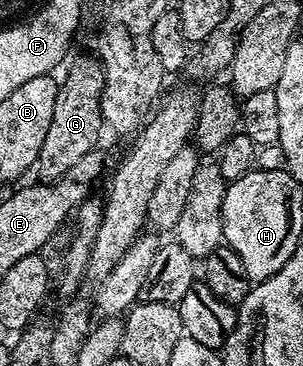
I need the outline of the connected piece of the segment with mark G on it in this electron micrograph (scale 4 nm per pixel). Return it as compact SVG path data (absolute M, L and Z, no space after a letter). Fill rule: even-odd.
M96 58L81 59L70 67L65 81L62 80L51 125L47 129L47 136L37 157L35 173L38 173L37 177L42 182L55 182L86 153L98 148L97 140L101 137L101 129L103 130L101 96L104 82L101 63Z

